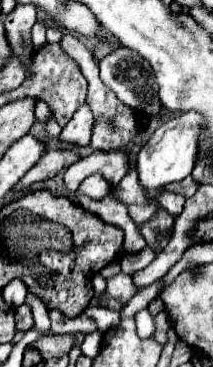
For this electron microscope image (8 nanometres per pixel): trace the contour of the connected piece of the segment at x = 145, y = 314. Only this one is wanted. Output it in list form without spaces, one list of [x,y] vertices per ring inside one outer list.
[[[148,309],[140,311],[136,315],[136,325],[138,325],[138,335],[142,339],[148,339],[148,337],[154,337],[154,331],[156,331],[156,325],[154,325],[154,315],[150,315]]]

